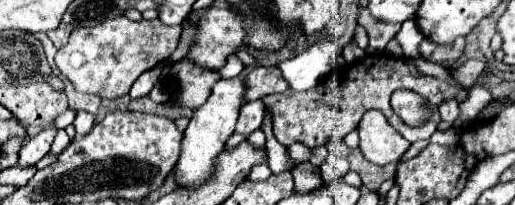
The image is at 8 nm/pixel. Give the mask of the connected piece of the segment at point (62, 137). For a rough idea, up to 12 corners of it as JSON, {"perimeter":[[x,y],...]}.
{"perimeter":[[59,129],[50,152],[56,156],[69,144],[64,129]]}

